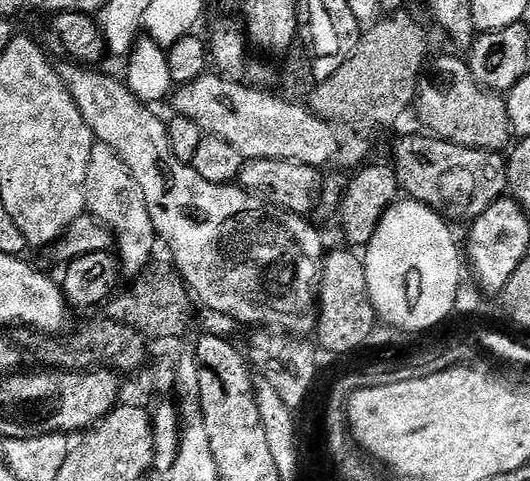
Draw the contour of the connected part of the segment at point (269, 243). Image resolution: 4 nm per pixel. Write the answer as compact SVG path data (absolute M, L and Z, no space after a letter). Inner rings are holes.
M80 62L71 63L59 65L60 81L68 87L93 137L99 143L108 144L138 182L138 190L142 190L142 198L146 198L146 210L150 210L150 222L154 222L157 237L168 243L168 252L176 263L175 271L188 285L189 293L210 311L229 316L240 324L275 326L288 334L315 333L318 285L326 247L319 230L311 224L313 221L293 212L270 210L269 205L250 198L239 186L206 182L191 164L183 164L174 158L167 123L163 119L160 121L152 113L155 111L139 100L123 79L115 80Z

